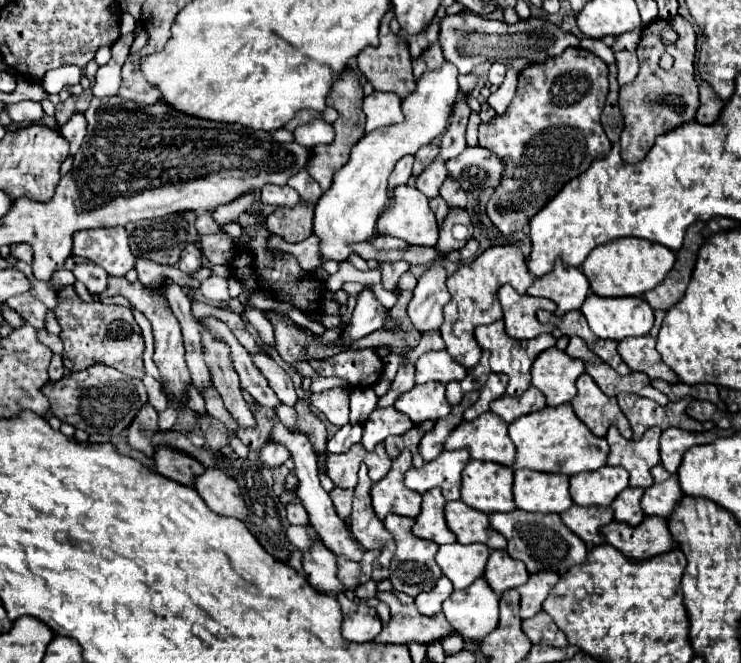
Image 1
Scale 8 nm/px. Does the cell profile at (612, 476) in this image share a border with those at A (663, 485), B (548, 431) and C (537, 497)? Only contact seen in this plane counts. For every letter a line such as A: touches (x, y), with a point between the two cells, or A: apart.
A: apart
B: touches (587, 470)
C: touches (569, 492)

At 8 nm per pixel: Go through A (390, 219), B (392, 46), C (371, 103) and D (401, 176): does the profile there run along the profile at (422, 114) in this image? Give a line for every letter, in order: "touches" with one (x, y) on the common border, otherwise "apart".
A: touches (380, 212)
B: touches (411, 93)
C: touches (394, 124)
D: touches (393, 169)

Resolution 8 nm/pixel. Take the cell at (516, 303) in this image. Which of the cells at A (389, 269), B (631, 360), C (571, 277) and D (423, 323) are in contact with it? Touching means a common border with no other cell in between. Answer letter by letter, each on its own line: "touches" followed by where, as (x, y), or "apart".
A: apart
B: apart
C: touches (545, 298)
D: apart

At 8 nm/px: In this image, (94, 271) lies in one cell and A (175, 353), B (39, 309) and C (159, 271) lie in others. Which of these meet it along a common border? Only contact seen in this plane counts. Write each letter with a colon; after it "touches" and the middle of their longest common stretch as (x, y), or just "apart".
A: touches (108, 285)
B: apart
C: apart

